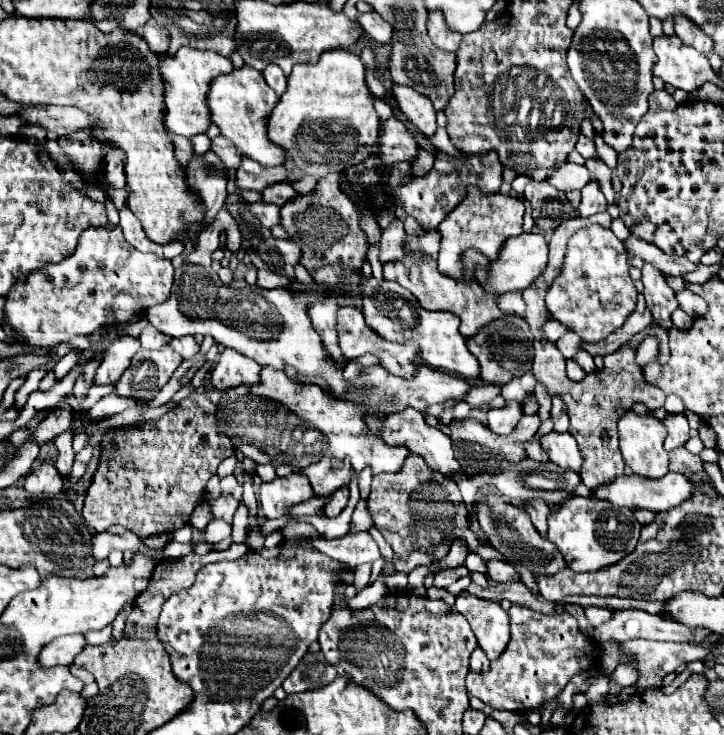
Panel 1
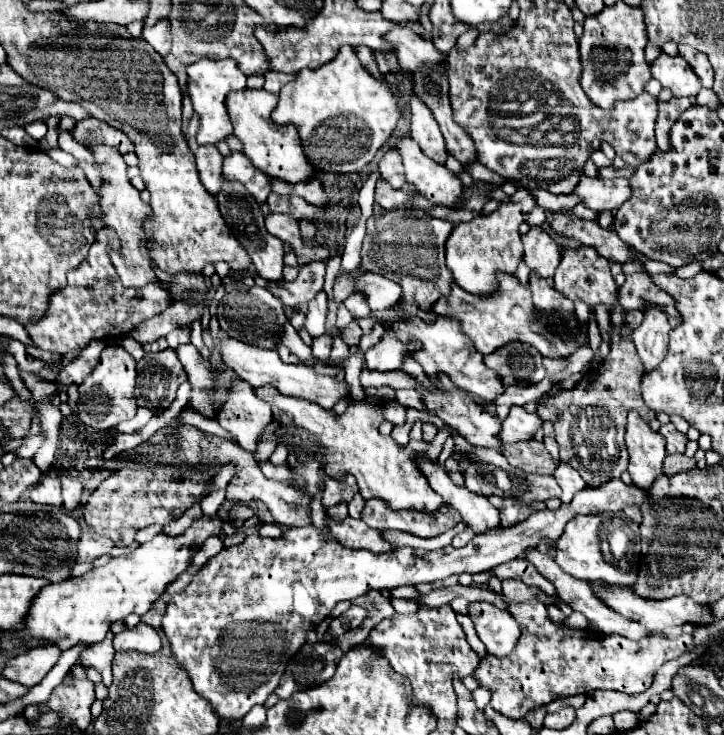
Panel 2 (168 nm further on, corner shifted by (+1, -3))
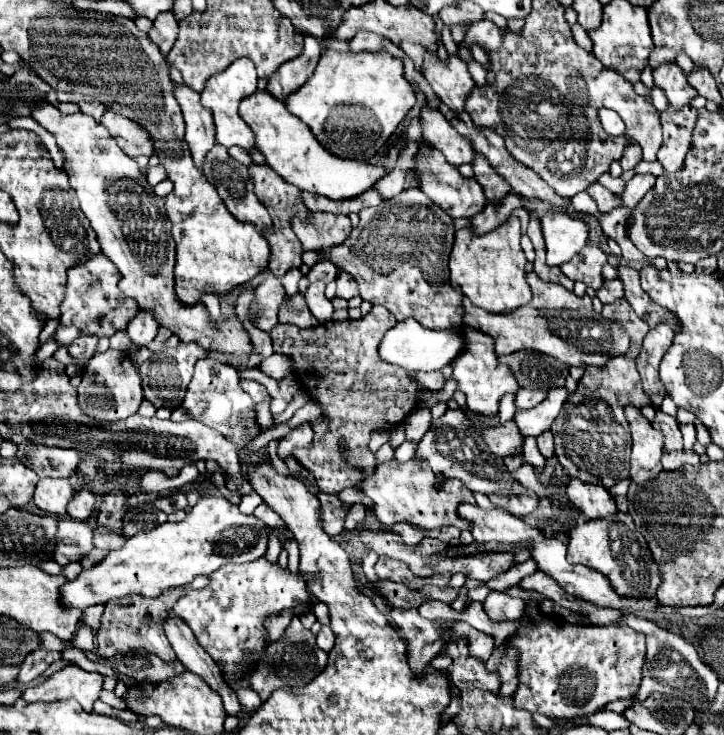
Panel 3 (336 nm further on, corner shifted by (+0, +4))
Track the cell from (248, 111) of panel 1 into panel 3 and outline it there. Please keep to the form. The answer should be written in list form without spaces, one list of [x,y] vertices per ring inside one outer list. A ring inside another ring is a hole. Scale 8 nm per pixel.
[[[255,91],[251,97],[245,97],[239,105],[239,113],[255,133],[257,149],[267,157],[267,165],[301,191],[317,193],[333,201],[355,199],[385,175],[385,167],[381,163],[339,159],[331,155],[325,147],[321,147],[311,129],[307,129],[301,119],[291,115],[287,107],[273,99],[267,91]]]

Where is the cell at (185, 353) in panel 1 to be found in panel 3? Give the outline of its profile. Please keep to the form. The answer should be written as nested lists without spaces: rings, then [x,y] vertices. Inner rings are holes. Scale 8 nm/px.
[[[201,359],[195,363],[195,373],[189,383],[187,395],[183,403],[173,409],[171,419],[183,421],[183,419],[197,419],[211,429],[219,431],[227,439],[231,439],[235,445],[245,443],[247,439],[253,439],[259,431],[251,427],[251,417],[255,417],[255,403],[253,399],[239,387],[239,375],[237,369],[229,363],[223,363],[219,359]]]

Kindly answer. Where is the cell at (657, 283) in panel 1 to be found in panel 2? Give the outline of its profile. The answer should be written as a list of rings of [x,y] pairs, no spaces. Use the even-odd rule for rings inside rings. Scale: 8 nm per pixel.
[[[654,304],[646,308],[642,324],[632,334],[636,350],[646,370],[656,368],[668,354],[668,332],[670,332],[668,314],[662,312],[662,306]]]

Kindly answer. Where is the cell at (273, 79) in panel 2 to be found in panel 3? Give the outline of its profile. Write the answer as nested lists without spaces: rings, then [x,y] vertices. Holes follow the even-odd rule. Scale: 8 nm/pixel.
[[[301,32],[304,41],[303,53],[291,61],[287,61],[283,67],[277,69],[277,73],[273,77],[269,77],[269,85],[267,91],[281,103],[285,103],[285,99],[297,91],[299,87],[303,87],[303,83],[307,83],[307,79],[313,75],[319,57],[321,57],[321,43],[313,35],[304,35]]]

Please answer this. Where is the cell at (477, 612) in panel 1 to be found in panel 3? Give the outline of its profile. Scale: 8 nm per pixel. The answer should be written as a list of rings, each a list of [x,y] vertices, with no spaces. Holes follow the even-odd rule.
[[[491,591],[483,603],[485,607],[485,613],[489,615],[491,621],[515,621],[523,615],[525,611],[525,601],[523,599],[515,599],[507,593],[497,593],[497,591]]]

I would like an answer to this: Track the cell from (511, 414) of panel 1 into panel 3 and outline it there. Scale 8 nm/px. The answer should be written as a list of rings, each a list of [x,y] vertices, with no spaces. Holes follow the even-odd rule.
[[[551,389],[547,399],[541,401],[537,407],[533,409],[525,409],[525,411],[517,411],[515,415],[515,423],[519,427],[519,431],[525,437],[537,437],[543,431],[551,429],[551,423],[555,421],[555,417],[559,415],[565,399],[567,399],[567,389]]]

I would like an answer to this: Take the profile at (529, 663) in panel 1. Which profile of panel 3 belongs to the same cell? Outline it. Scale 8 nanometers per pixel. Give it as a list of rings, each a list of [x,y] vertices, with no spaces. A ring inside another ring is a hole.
[[[537,601],[527,603],[527,613],[533,617],[533,625],[521,627],[519,633],[509,639],[509,645],[519,649],[519,681],[521,681],[521,685],[515,693],[515,707],[517,709],[525,709],[525,711],[531,711],[531,713],[543,713],[547,717],[557,717],[557,719],[579,719],[583,715],[593,715],[593,713],[601,711],[607,703],[611,703],[615,699],[625,699],[625,697],[629,697],[637,691],[637,687],[641,683],[641,667],[643,667],[643,661],[645,661],[645,635],[643,633],[637,633],[631,627],[619,625],[619,623],[613,623],[613,625],[573,625],[573,623],[563,621],[561,617],[547,619],[539,613]]]

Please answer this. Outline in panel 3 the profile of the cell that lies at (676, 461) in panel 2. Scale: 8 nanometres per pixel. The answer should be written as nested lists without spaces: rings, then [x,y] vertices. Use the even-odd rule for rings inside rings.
[[[665,451],[663,453],[663,469],[675,471],[683,465],[699,465],[699,455],[693,451]]]

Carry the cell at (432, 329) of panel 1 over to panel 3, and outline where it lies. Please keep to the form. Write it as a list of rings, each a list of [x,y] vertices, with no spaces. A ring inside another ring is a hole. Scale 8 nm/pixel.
[[[463,327],[463,339],[465,339],[465,351],[455,359],[453,365],[453,377],[459,383],[459,389],[467,395],[467,407],[471,413],[483,415],[483,417],[497,417],[499,413],[499,401],[505,393],[517,393],[519,383],[511,369],[507,365],[501,365],[495,355],[493,339],[477,329]]]

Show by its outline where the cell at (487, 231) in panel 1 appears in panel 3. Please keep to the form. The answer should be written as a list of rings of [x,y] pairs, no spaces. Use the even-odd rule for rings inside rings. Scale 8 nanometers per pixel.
[[[509,217],[507,223],[499,225],[491,233],[479,237],[471,229],[461,229],[455,233],[453,251],[449,257],[451,285],[459,287],[465,297],[469,297],[477,307],[487,313],[511,313],[531,301],[531,289],[525,281],[525,255],[519,245],[521,225],[517,217]]]

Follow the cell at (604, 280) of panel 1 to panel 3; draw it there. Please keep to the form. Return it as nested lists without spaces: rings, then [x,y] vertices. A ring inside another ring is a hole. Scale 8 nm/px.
[[[587,245],[575,255],[575,259],[563,263],[561,271],[571,281],[583,281],[587,287],[599,289],[603,285],[601,267],[605,261],[607,261],[605,251],[601,251],[597,245]]]

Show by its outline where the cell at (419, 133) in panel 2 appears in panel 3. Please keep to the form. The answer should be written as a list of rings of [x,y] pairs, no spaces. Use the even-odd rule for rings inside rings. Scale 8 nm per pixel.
[[[423,107],[421,125],[423,125],[423,137],[431,141],[433,147],[445,155],[447,163],[459,167],[475,159],[473,143],[467,137],[459,135],[455,127],[439,111]]]

